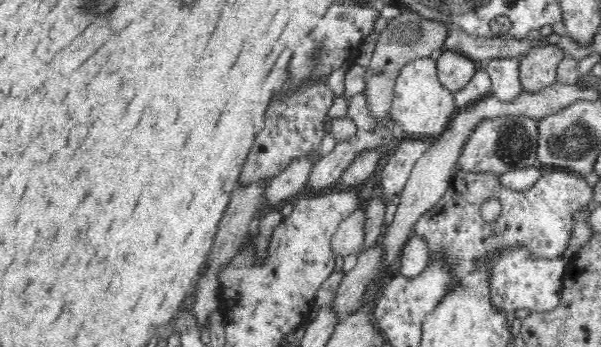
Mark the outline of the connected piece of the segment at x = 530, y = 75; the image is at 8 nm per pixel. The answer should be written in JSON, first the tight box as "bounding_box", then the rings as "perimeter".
{"bounding_box":[518,46,564,94],"perimeter":[[[552,46],[531,50],[518,59],[518,78],[523,93],[542,94],[557,82],[556,68],[564,58],[562,51]]]}

